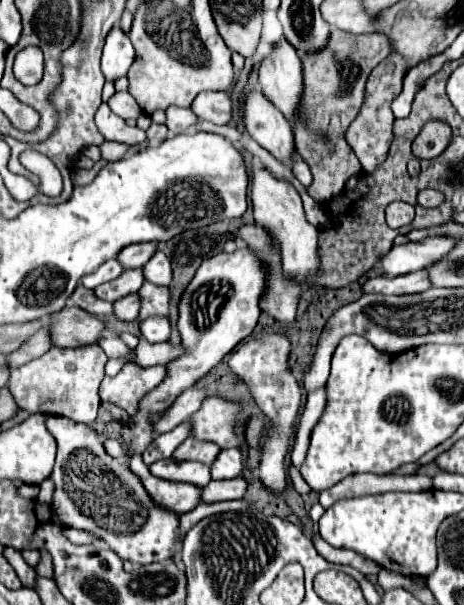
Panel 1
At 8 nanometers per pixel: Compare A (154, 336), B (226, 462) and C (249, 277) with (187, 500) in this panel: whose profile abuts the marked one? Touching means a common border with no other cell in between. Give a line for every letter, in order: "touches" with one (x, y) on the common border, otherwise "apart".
A: apart
B: apart
C: touches (133, 456)

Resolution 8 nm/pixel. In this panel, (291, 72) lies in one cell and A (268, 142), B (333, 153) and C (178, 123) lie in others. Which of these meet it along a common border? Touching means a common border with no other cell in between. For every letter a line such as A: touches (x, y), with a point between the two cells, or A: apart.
A: touches (274, 104)
B: touches (300, 91)
C: apart

